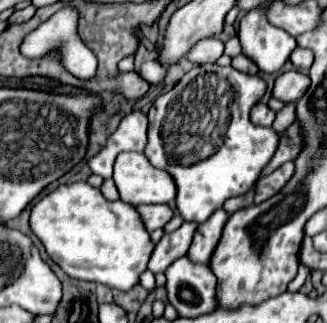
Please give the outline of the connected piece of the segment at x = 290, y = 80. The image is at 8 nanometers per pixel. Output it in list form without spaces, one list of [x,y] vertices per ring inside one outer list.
[[[287,71],[281,73],[275,79],[275,87],[273,87],[273,97],[283,101],[283,103],[291,103],[291,101],[299,101],[303,97],[303,93],[309,87],[309,77],[301,71]]]

